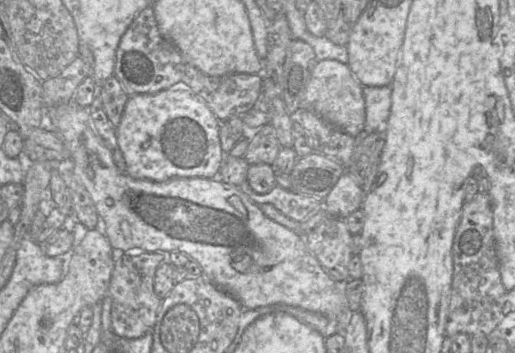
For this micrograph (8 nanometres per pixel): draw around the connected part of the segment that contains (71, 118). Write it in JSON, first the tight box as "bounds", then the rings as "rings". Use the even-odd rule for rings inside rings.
{"bounds":[49,102,353,332],"rings":[[[73,102],[67,103],[67,104],[62,104],[59,105],[57,107],[54,108],[50,108],[49,110],[49,118],[52,120],[52,126],[56,131],[50,131],[50,132],[59,132],[63,139],[64,142],[67,146],[67,148],[70,151],[71,154],[71,159],[73,161],[73,174],[75,175],[75,177],[77,178],[77,181],[82,184],[85,189],[89,192],[95,208],[98,212],[98,215],[103,219],[103,221],[105,222],[105,231],[106,231],[106,235],[108,238],[108,241],[110,242],[110,245],[112,247],[112,249],[120,249],[122,251],[127,251],[130,250],[132,248],[139,248],[139,249],[143,249],[146,252],[161,252],[161,253],[171,253],[173,251],[180,251],[185,253],[189,258],[197,261],[199,263],[199,265],[202,268],[202,275],[209,280],[212,284],[214,284],[218,289],[220,289],[221,291],[225,292],[226,294],[230,295],[231,297],[235,298],[244,309],[256,309],[259,307],[263,307],[263,306],[269,306],[269,305],[273,305],[273,304],[286,304],[289,306],[294,306],[294,307],[300,307],[303,308],[305,310],[311,311],[311,312],[315,312],[315,313],[320,313],[323,314],[325,316],[327,316],[330,319],[336,319],[337,324],[338,324],[338,332],[343,332],[346,327],[348,326],[351,316],[353,314],[353,312],[349,309],[348,306],[348,301],[347,301],[347,297],[345,294],[345,284],[346,282],[339,282],[339,281],[335,281],[333,280],[322,268],[322,266],[319,264],[318,260],[315,258],[315,256],[311,253],[311,251],[308,249],[308,247],[305,244],[304,241],[304,236],[295,233],[292,230],[289,230],[288,228],[276,223],[275,221],[273,221],[272,219],[268,218],[260,209],[259,205],[255,204],[254,202],[252,202],[250,200],[250,198],[244,193],[242,192],[239,187],[236,187],[234,185],[230,185],[224,182],[218,182],[213,180],[212,178],[203,178],[203,177],[188,177],[188,178],[171,178],[168,179],[164,182],[154,182],[151,180],[145,180],[145,179],[134,179],[132,177],[130,177],[126,172],[122,172],[118,169],[118,167],[116,166],[116,164],[113,161],[113,150],[111,150],[106,144],[105,142],[102,140],[102,138],[98,135],[98,133],[95,131],[93,124],[92,124],[92,120],[91,120],[91,116],[89,113],[88,108],[83,108],[83,107],[79,107],[76,104],[74,104]]]}

